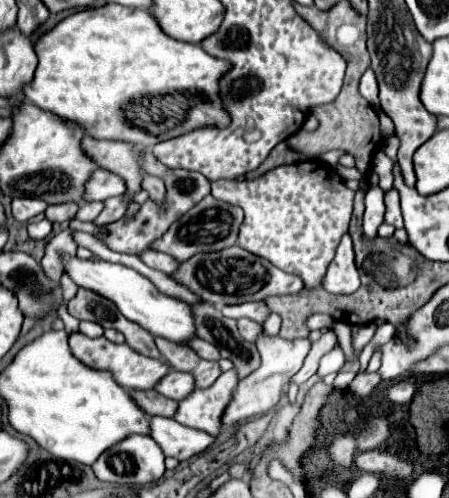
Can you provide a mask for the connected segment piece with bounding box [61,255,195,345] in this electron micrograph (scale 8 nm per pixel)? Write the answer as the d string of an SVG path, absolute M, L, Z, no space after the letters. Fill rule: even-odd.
M61 255L63 273L73 279L73 283L81 289L89 289L101 297L107 297L115 303L115 307L125 315L129 321L141 325L153 335L165 337L173 343L185 345L187 339L195 337L195 325L193 325L193 313L191 307L183 301L177 301L169 295L163 295L157 291L157 287L143 277L141 273L125 267L115 265L107 261L91 261L91 259L79 259L77 255Z

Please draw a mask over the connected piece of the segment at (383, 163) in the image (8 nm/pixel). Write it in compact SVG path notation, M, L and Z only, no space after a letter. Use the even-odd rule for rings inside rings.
M379 151L375 155L373 171L379 175L379 185L381 185L383 191L393 187L393 159L389 159L383 151Z

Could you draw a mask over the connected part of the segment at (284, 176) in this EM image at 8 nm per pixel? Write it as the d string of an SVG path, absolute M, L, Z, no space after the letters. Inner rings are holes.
M301 161L275 167L265 175L247 181L213 181L211 195L243 209L245 219L237 239L239 247L269 259L275 267L287 273L299 275L305 287L319 287L321 277L333 261L337 243L343 233L347 233L355 191L345 187L331 167L317 161L313 161L313 165L311 161ZM317 171L323 173L319 175Z

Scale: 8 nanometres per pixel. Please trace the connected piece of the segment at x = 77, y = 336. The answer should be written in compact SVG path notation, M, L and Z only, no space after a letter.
M71 333L69 335L69 347L71 347L71 353L87 367L91 369L97 369L97 371L109 371L113 375L113 379L127 391L133 391L133 389L153 389L155 383L167 375L169 367L159 361L159 359L149 359L145 355L139 355L137 351L133 351L127 343L123 345L117 345L117 343L111 343L107 341L105 337L97 337L97 339L91 339L91 337L85 337L83 333Z

